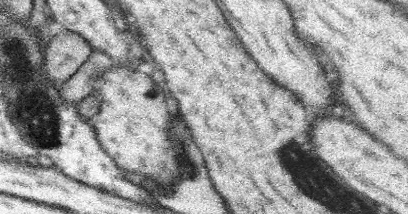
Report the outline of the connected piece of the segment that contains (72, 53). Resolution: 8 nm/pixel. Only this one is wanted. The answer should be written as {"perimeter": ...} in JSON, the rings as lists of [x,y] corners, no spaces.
{"perimeter":[[[63,30],[46,46],[42,71],[48,81],[61,84],[68,80],[87,60],[93,49],[82,35]]]}

